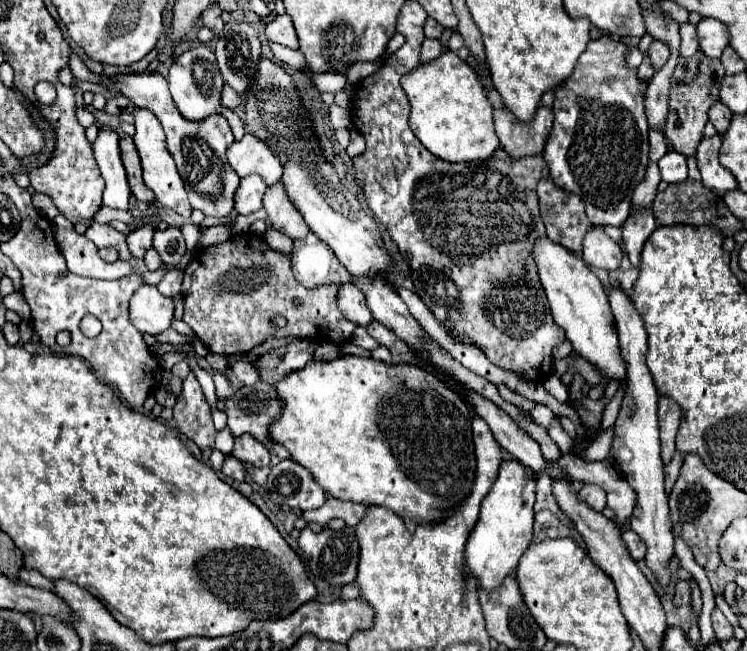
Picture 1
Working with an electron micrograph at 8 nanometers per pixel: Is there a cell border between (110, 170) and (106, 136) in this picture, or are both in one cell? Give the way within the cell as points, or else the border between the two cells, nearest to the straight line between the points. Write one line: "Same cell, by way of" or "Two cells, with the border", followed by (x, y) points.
Same cell, by way of (109, 170)

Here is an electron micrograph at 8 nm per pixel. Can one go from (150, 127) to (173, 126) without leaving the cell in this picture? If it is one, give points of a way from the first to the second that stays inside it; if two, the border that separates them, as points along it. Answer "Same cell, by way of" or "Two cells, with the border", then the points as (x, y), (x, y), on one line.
Two cells, with the border (135, 107), (148, 109), (160, 121), (165, 132), (168, 150), (172, 154), (178, 174), (182, 177), (190, 204)

